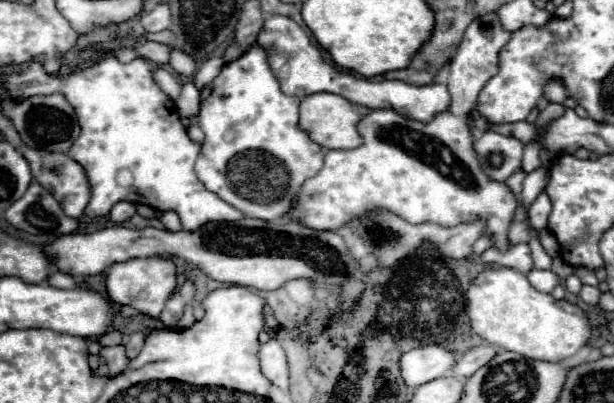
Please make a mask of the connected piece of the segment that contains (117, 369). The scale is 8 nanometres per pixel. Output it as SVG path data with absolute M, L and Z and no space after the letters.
M111 346L111 348L101 348L101 352L99 352L103 358L105 358L105 362L107 362L107 368L109 368L109 376L117 376L117 374L121 374L125 368L127 368L127 364L129 364L129 360L127 360L127 356L125 356L125 346Z

